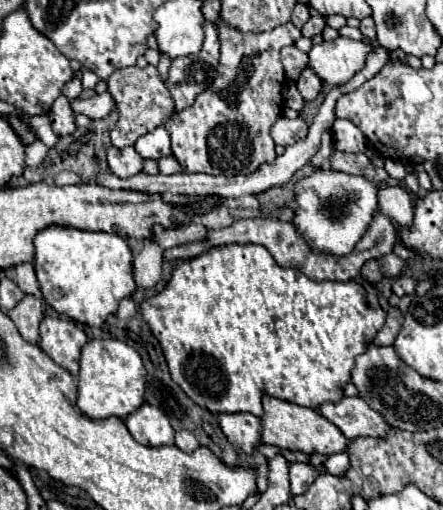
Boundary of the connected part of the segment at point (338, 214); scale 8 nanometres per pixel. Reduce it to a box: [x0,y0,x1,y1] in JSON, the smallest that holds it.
[294,169,384,255]

